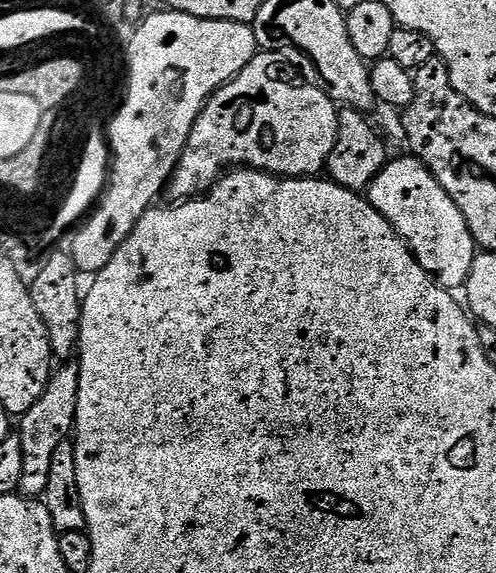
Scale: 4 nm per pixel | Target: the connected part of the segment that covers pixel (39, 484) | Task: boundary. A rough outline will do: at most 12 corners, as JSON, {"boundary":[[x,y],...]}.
{"boundary":[[58,365],[20,415],[23,477],[37,500],[77,425],[80,365]]}

